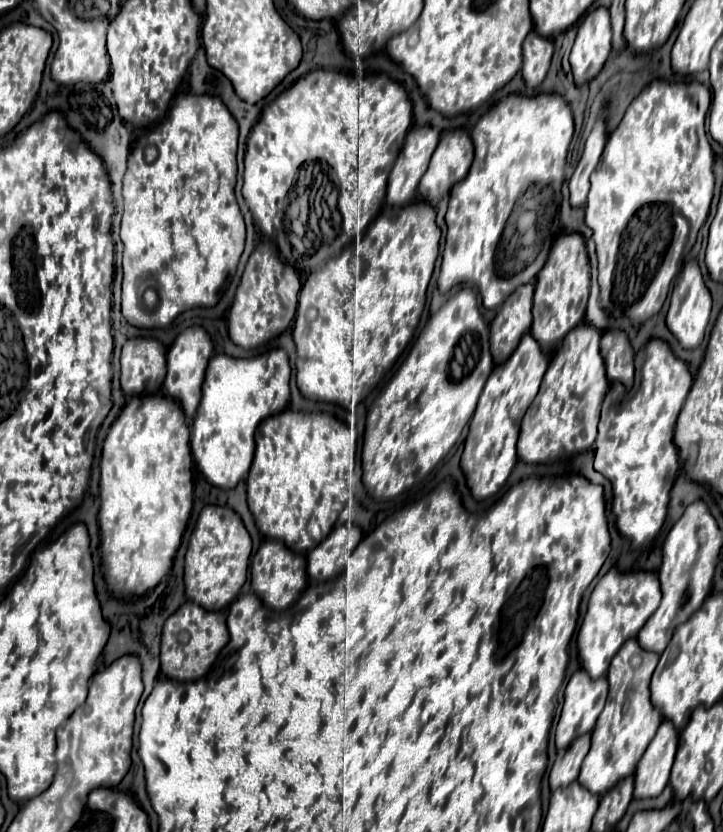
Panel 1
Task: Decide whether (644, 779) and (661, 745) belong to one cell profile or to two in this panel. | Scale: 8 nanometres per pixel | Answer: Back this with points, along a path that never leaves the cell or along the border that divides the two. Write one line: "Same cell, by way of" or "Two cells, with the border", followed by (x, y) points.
Same cell, by way of (648, 762)

